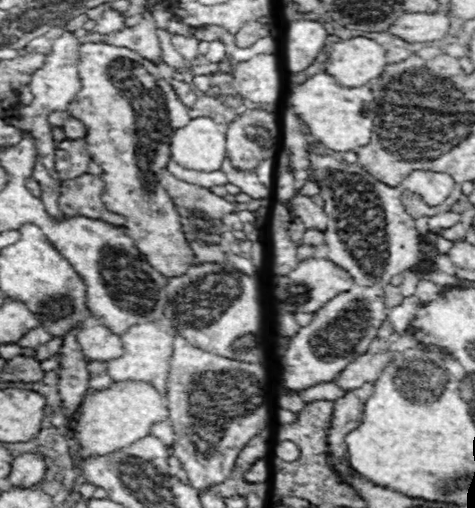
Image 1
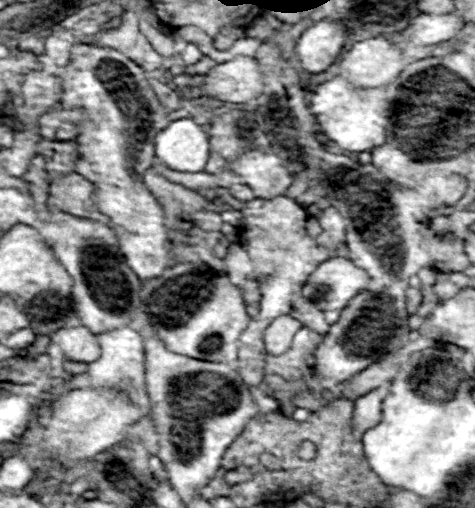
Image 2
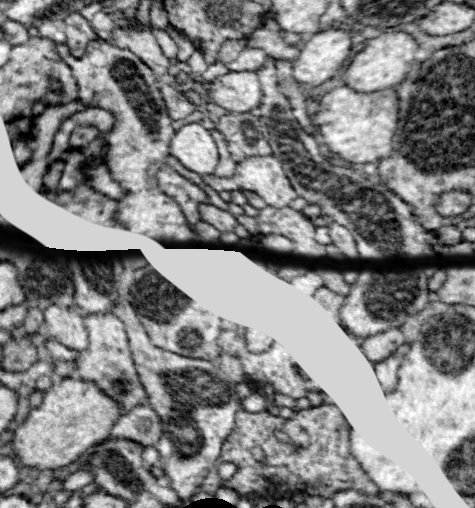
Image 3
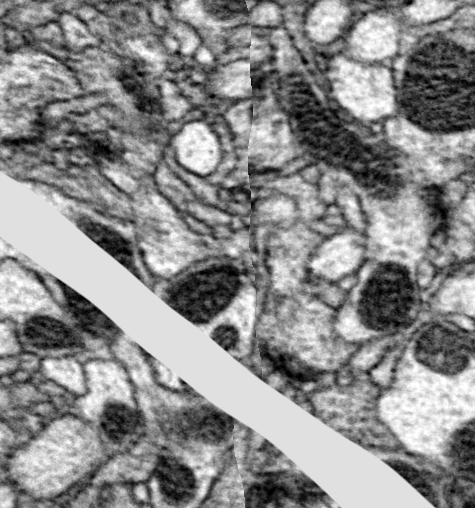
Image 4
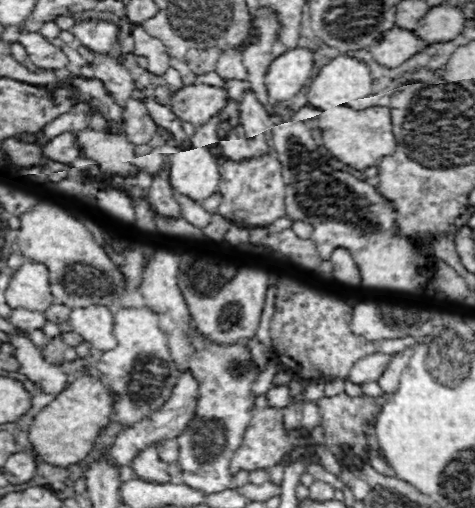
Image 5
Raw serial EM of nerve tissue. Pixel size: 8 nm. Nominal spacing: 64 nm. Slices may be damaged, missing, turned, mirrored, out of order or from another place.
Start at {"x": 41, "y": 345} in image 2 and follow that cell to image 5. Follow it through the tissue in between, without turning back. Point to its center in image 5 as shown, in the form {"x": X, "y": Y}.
{"x": 58, "y": 314}

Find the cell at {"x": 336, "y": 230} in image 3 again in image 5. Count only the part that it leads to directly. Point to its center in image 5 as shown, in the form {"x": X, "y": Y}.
{"x": 346, "y": 273}

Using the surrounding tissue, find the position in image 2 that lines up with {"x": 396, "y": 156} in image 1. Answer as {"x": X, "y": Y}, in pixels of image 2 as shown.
{"x": 412, "y": 155}

